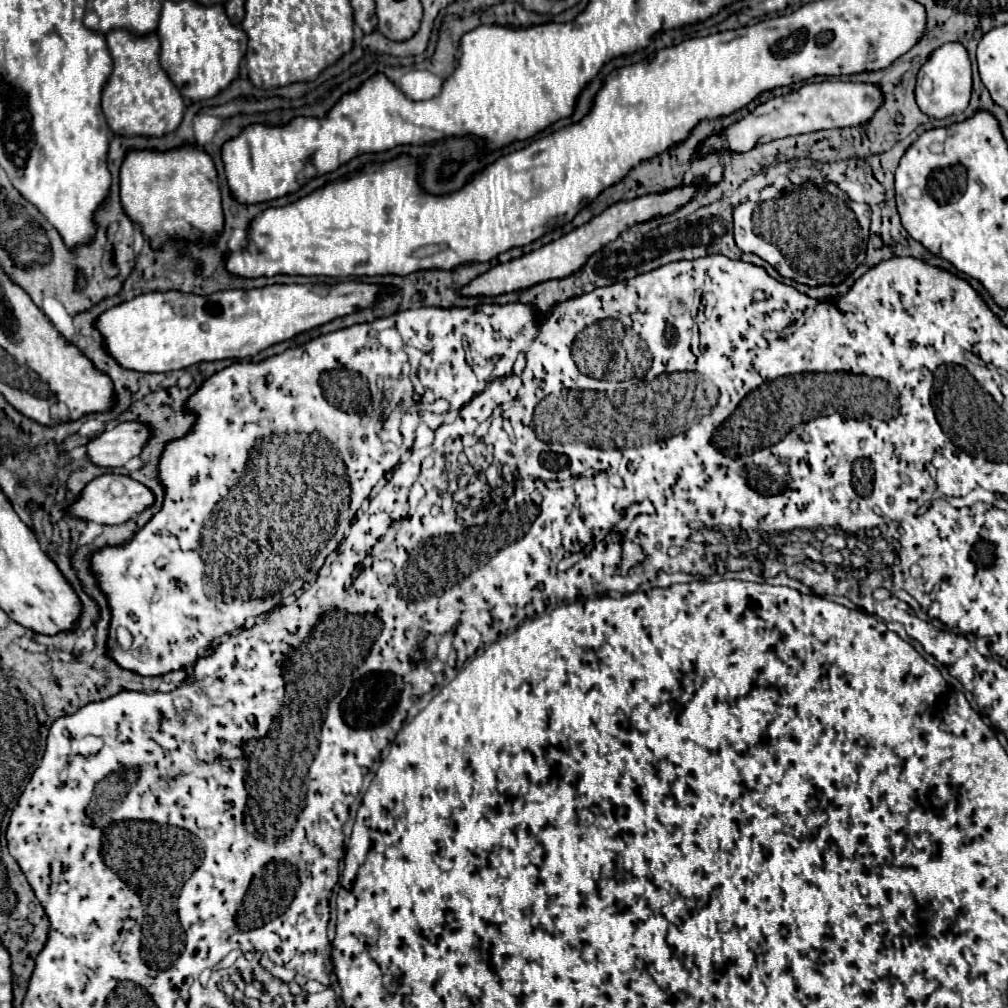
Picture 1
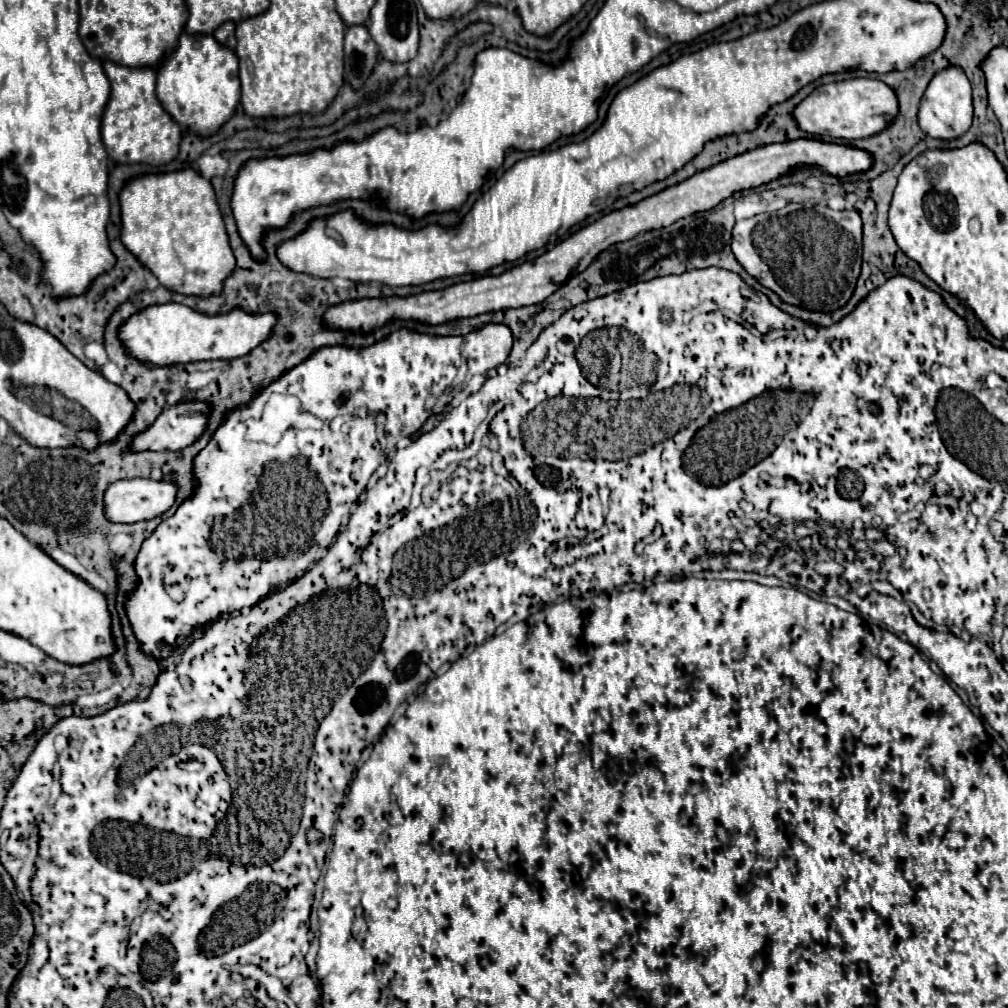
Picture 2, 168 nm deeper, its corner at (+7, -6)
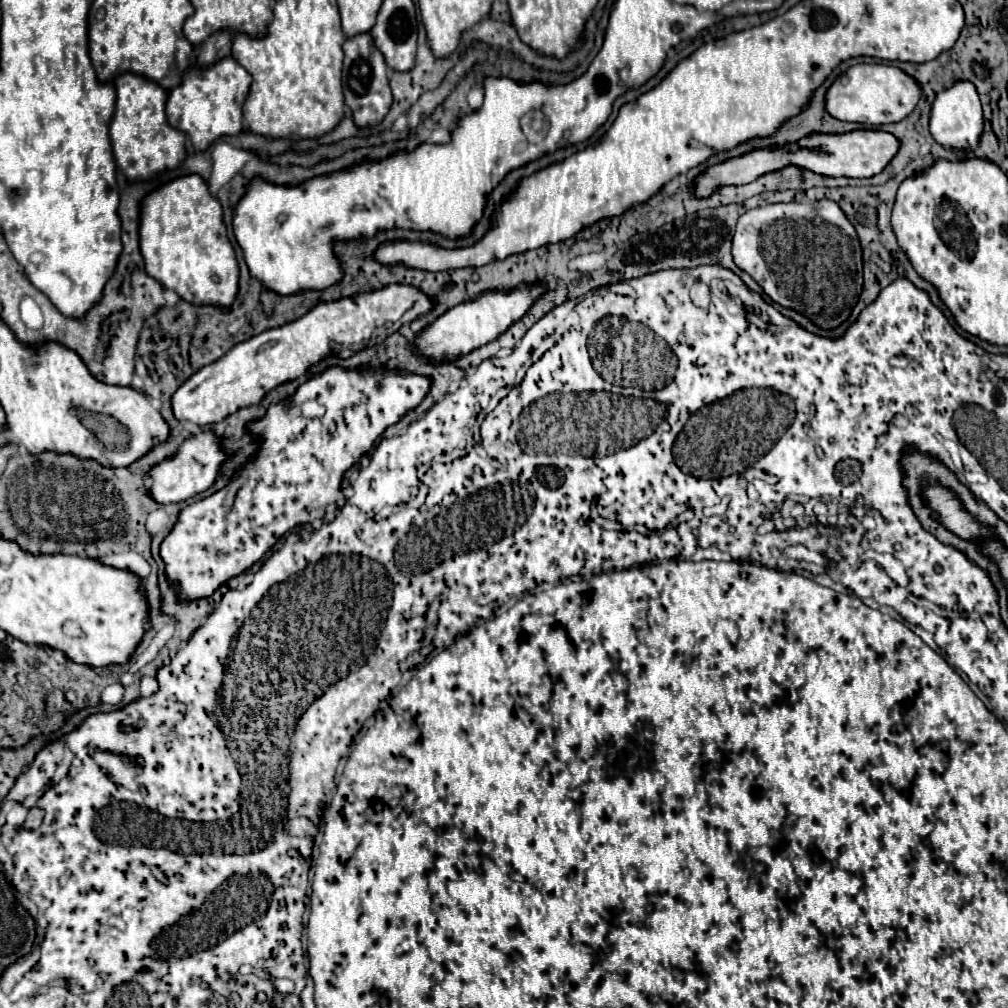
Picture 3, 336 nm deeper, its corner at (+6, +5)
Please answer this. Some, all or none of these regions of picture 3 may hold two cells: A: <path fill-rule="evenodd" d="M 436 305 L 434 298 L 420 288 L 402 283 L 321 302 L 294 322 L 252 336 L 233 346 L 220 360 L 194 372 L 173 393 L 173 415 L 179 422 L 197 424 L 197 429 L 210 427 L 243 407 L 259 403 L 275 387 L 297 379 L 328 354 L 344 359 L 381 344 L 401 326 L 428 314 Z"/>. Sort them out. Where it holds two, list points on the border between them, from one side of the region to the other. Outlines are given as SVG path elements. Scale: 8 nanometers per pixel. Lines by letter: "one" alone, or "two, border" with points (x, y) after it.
A: one

